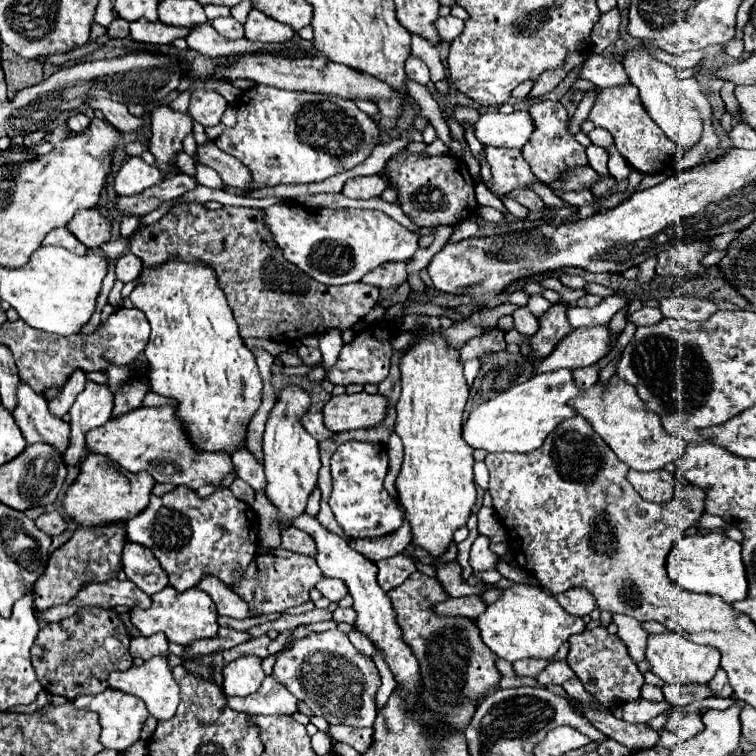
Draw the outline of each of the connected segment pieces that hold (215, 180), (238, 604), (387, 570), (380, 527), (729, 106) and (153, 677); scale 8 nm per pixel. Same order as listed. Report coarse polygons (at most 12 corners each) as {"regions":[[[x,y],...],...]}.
{"regions":[[[195,160],[195,176],[199,184],[223,188],[213,168]],[[215,576],[197,588],[213,598],[221,616],[249,616],[247,602]],[[405,554],[377,562],[377,582],[385,592],[415,572]],[[345,442],[329,506],[347,538],[395,532],[387,450]],[[726,81],[720,90],[725,109],[740,121],[735,85]],[[167,658],[111,672],[109,688],[137,696],[169,720],[179,686]]]}

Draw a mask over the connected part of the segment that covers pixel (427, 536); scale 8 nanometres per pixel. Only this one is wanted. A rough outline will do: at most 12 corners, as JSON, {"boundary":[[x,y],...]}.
{"boundary":[[421,330],[401,358],[397,476],[439,556],[475,504],[459,352]]}

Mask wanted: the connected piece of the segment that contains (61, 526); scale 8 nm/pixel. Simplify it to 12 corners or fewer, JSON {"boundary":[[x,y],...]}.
{"boundary":[[45,512],[35,520],[41,532],[57,536],[67,528],[59,512]]}

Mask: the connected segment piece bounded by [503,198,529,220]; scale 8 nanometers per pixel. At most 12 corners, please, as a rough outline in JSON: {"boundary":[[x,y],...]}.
{"boundary":[[505,198],[507,206],[515,218],[529,220],[529,210],[515,202],[513,198]]}

